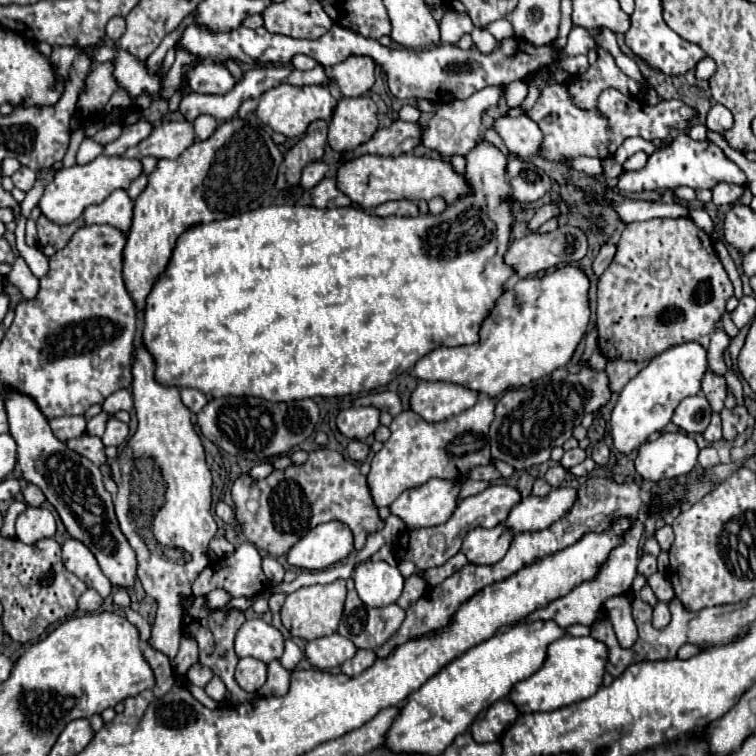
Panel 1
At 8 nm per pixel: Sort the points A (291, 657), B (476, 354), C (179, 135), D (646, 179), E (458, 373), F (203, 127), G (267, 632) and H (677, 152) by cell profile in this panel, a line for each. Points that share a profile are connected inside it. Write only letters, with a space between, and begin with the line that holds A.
A
B E
C
D H
F
G

